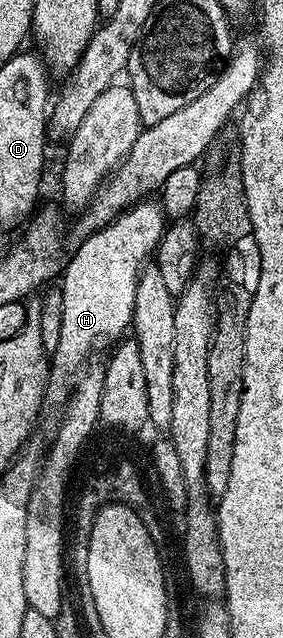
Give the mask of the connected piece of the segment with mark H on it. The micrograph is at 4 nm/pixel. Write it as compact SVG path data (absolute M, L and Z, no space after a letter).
M147 198L131 205L100 232L78 241L76 248L79 249L69 256L61 273L61 339L57 341L57 350L49 356L45 397L48 405L66 404L91 352L105 347L107 343L110 345L118 341L130 329L133 294L137 294L139 273L142 272L143 265L154 257L164 227L162 207L154 199Z

